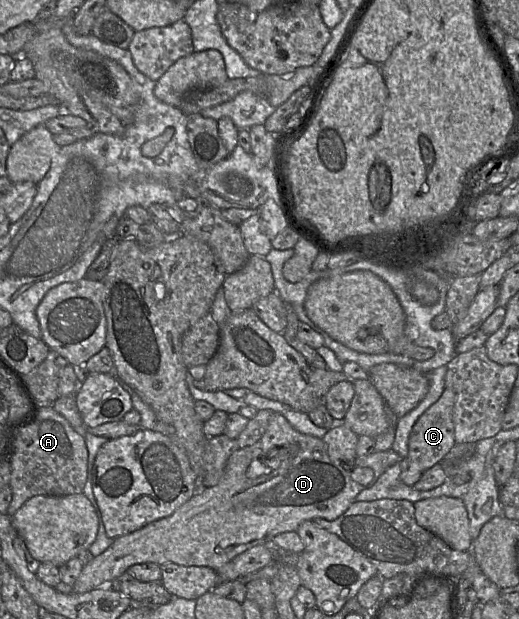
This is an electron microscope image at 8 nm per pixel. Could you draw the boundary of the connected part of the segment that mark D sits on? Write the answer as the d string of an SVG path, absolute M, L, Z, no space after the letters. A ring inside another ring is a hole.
M273 412L262 438L251 446L238 449L229 457L218 484L197 490L172 515L114 539L103 553L83 566L81 574L72 586L72 592L82 594L107 586L135 564L174 563L183 566L205 566L218 571L236 556L256 545L271 547L272 539L278 534L297 532L299 525L304 521L316 518L336 520L356 501L361 491L370 488L388 468L401 460L393 449L362 457L356 456L349 461L332 460L322 439L298 432L281 413ZM254 460L263 460L266 468L264 476L251 479L247 476L247 469Z

